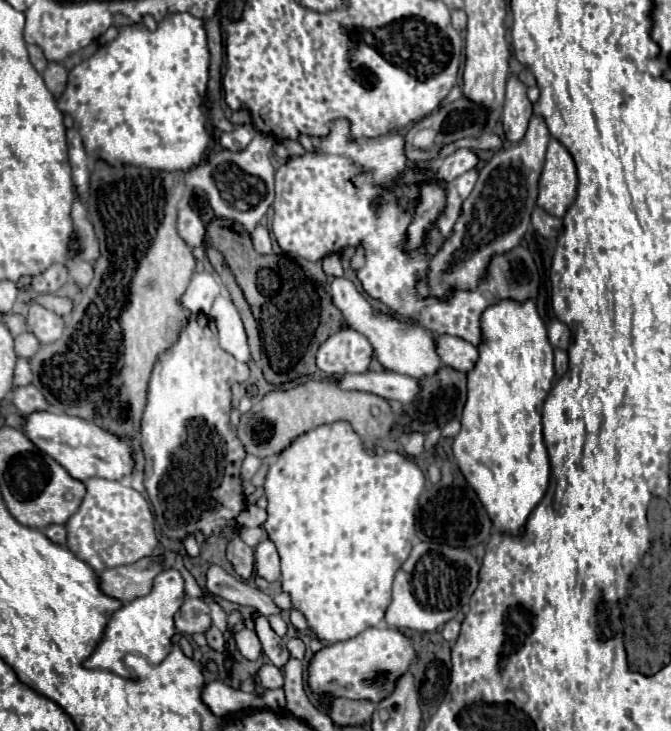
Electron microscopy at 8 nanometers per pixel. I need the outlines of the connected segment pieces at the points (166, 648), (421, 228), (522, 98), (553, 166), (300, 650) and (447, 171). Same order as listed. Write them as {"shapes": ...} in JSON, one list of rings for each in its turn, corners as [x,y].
{"shapes":[[[[163,570],[147,596],[139,596],[127,604],[123,604],[113,616],[109,618],[109,624],[105,628],[103,640],[97,644],[95,652],[83,662],[85,668],[103,668],[111,670],[127,680],[135,680],[135,674],[125,666],[123,658],[127,654],[139,654],[149,660],[149,664],[159,664],[167,654],[171,652],[171,640],[175,636],[175,622],[173,616],[179,610],[179,606],[185,600],[185,586],[183,576],[177,570]]],[[[427,182],[421,186],[421,196],[413,212],[413,222],[407,230],[407,248],[413,250],[421,246],[423,234],[429,230],[429,226],[437,220],[437,216],[445,208],[445,190],[439,182]]],[[[515,76],[507,80],[505,106],[503,106],[503,132],[515,144],[527,132],[527,122],[533,116],[533,104],[527,100],[527,88]]],[[[555,138],[549,140],[545,166],[539,178],[537,204],[553,216],[565,216],[577,196],[577,170],[569,150]]],[[[289,638],[287,640],[287,650],[289,650],[291,658],[303,660],[303,656],[305,656],[305,644],[299,638]]],[[[469,148],[455,150],[451,156],[447,156],[447,158],[443,160],[443,164],[441,164],[439,172],[437,172],[437,180],[439,180],[439,182],[443,182],[443,180],[445,180],[445,182],[451,182],[451,180],[455,180],[457,176],[461,176],[463,172],[475,168],[477,162],[479,162],[479,158],[477,158],[477,154],[475,154],[473,150],[469,150]]]]}

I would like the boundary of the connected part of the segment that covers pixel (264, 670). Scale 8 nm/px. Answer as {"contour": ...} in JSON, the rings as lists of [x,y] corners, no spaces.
{"contour":[[[263,664],[257,672],[259,682],[263,684],[263,688],[283,688],[285,682],[285,674],[281,668],[273,666],[273,664]]]}

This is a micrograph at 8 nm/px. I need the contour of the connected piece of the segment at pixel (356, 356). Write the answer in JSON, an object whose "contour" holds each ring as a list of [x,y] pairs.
{"contour":[[[351,328],[335,332],[317,352],[317,368],[327,376],[367,372],[373,348],[365,336]]]}

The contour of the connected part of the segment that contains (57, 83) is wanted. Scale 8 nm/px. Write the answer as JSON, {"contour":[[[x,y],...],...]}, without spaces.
{"contour":[[[49,62],[45,72],[43,72],[43,80],[45,80],[45,86],[49,88],[49,92],[59,98],[65,90],[65,84],[67,84],[67,70],[63,64],[57,64],[57,62]]]}

